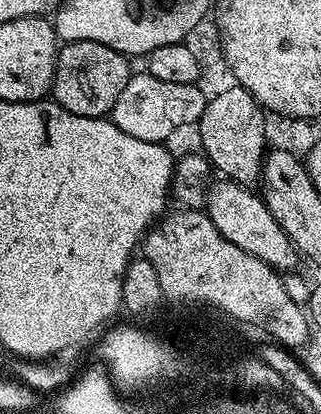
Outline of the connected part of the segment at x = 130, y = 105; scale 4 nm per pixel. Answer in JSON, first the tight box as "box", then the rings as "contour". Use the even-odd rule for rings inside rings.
{"box":[109,73,207,143],"contour":[[[135,73],[129,85],[121,89],[121,97],[117,97],[109,118],[117,125],[117,129],[121,129],[121,133],[129,137],[150,143],[163,143],[186,123],[198,124],[207,101],[201,87],[196,84],[177,85],[173,81],[157,81],[157,77],[146,73]]]}

